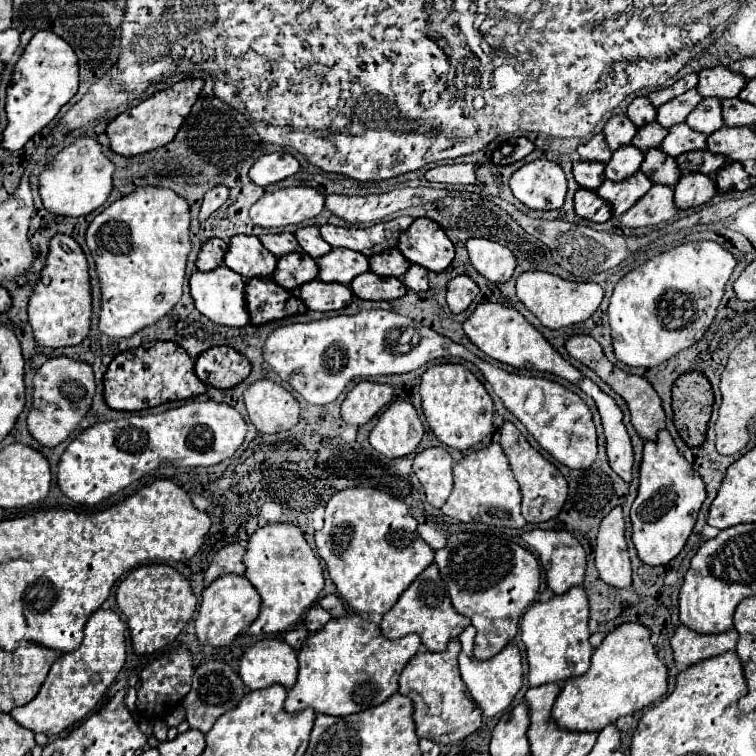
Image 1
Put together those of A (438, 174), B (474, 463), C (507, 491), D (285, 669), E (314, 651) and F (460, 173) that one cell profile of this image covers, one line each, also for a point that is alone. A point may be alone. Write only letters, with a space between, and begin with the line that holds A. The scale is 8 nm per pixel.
A F
B C
D
E

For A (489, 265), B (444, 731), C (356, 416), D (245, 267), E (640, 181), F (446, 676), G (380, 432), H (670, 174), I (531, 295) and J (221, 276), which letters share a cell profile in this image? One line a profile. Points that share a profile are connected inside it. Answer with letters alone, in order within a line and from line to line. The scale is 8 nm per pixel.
A
B F
C
D
E
G
H
I
J

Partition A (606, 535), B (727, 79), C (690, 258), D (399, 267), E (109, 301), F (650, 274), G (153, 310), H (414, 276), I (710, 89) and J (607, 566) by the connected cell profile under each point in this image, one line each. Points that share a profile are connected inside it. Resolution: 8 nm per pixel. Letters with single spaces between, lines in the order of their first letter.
A J
B I
C F
D
E G
H

